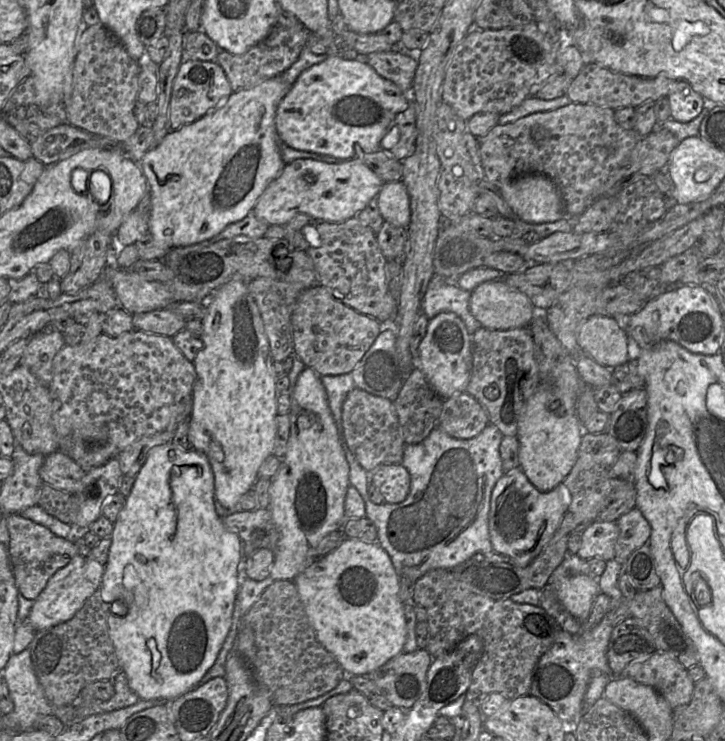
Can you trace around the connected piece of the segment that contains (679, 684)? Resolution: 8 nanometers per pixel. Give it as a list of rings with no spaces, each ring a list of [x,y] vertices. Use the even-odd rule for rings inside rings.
[[[654,652],[644,660],[631,662],[620,676],[630,677],[639,683],[654,688],[666,699],[673,710],[691,701],[695,686],[688,670],[676,658],[663,652]]]

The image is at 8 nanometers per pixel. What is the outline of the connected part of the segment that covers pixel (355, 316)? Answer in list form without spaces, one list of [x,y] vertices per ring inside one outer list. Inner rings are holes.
[[[322,285],[299,295],[291,321],[295,354],[319,376],[351,373],[383,329],[376,319],[349,307]]]

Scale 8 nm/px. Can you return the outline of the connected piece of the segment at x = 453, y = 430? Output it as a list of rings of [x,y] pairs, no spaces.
[[[459,392],[444,400],[437,426],[451,437],[470,439],[479,435],[489,423],[481,403],[467,392]]]

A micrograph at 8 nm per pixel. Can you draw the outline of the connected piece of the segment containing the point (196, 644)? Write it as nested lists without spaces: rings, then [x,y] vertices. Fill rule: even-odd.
[[[172,442],[154,447],[148,454],[125,505],[114,523],[112,544],[101,583],[101,596],[108,605],[108,629],[114,645],[120,670],[128,679],[130,689],[140,700],[173,701],[195,688],[215,664],[229,633],[234,605],[238,595],[238,565],[241,560],[242,541],[228,530],[215,510],[214,475],[207,457],[195,450],[183,451]]]

